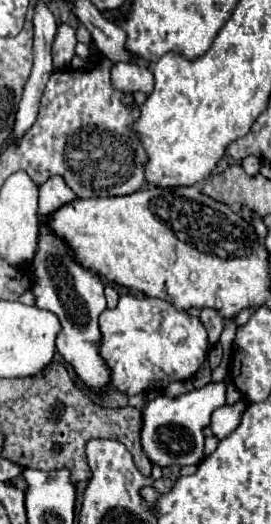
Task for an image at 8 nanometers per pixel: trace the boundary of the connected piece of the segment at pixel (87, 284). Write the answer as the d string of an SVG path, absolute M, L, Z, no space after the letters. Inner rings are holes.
M50 177L42 187L40 187L40 197L38 197L38 249L30 265L32 273L32 293L36 297L36 307L52 311L60 323L62 331L58 333L56 339L56 349L58 353L74 367L76 375L94 391L100 391L106 387L108 381L108 367L104 361L100 361L100 355L96 353L96 345L100 343L100 331L98 331L98 317L106 309L106 299L104 299L104 283L98 273L84 269L76 257L72 247L58 237L50 227L52 213L64 207L66 203L72 203L76 195L72 189L66 187L62 177Z

